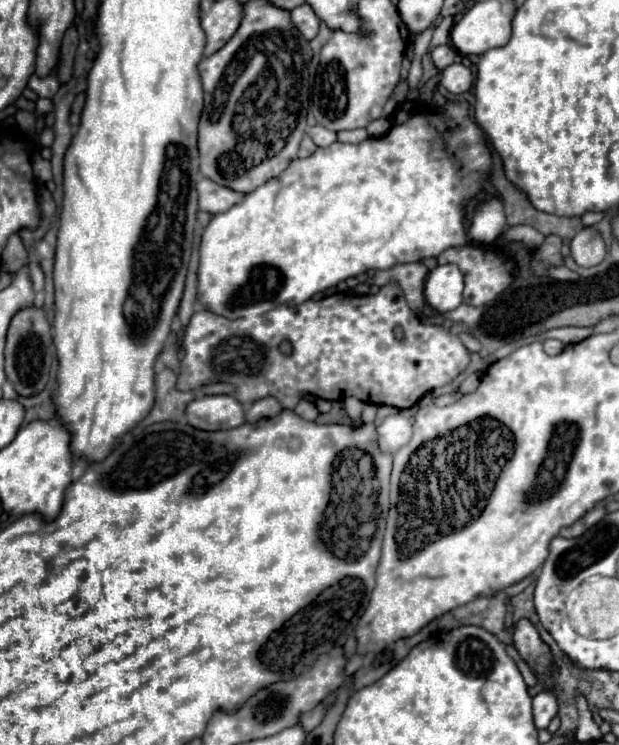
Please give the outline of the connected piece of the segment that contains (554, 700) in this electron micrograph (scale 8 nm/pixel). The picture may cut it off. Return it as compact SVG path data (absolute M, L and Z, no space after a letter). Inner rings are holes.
M540 691L534 701L532 701L532 709L534 709L534 723L538 729L546 729L550 725L550 721L558 715L558 697L550 691Z

